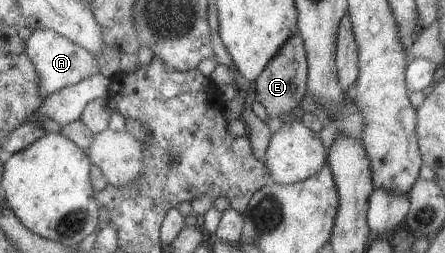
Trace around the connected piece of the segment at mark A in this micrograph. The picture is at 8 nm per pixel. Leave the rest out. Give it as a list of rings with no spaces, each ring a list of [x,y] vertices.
[[[51,29],[32,31],[31,36],[25,41],[25,50],[31,62],[35,64],[41,98],[46,99],[64,86],[71,86],[99,72],[97,61],[91,53]]]

